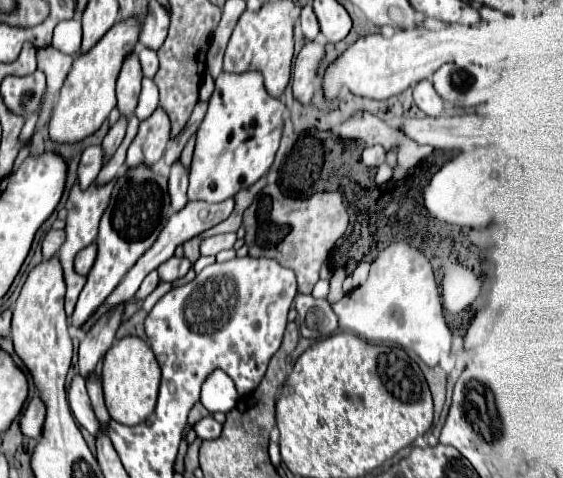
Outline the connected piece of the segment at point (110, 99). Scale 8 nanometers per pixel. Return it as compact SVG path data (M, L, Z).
M135 18L117 22L87 54L79 54L73 62L73 68L59 92L55 102L51 122L49 122L49 138L57 144L77 144L83 138L91 136L101 128L107 120L109 112L117 104L115 82L125 60L125 54L133 52L139 36L139 22Z

